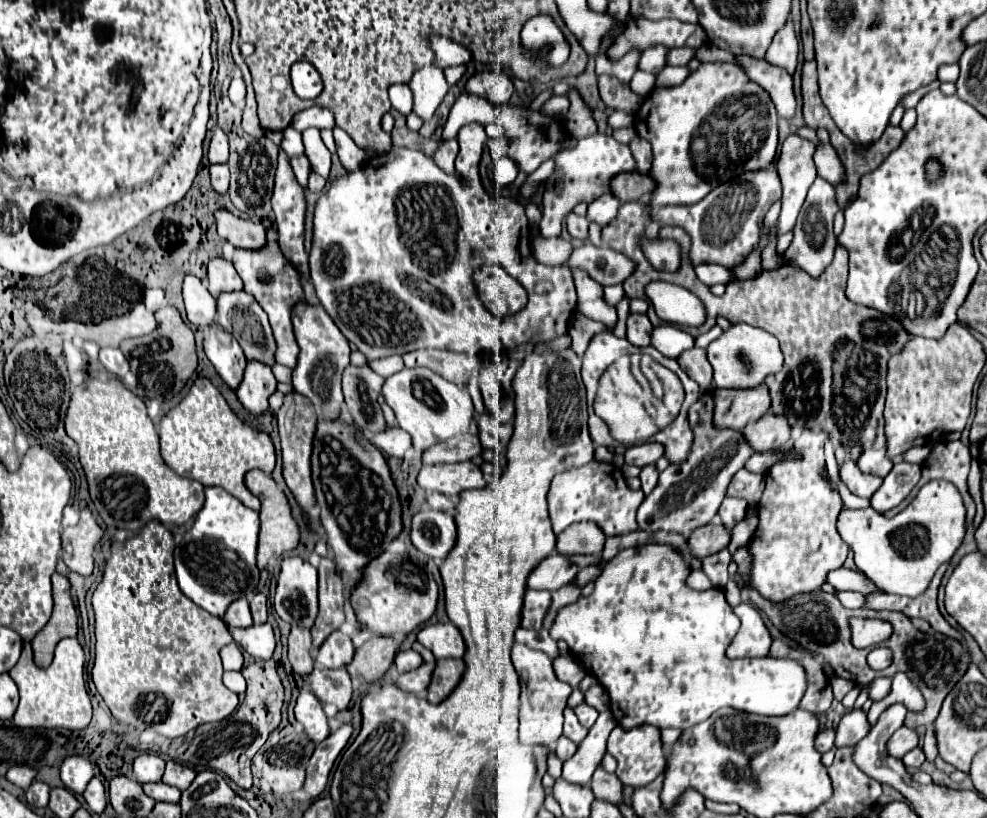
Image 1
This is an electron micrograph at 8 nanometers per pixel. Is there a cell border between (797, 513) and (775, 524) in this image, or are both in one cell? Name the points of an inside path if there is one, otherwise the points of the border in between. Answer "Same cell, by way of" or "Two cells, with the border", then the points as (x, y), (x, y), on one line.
Same cell, by way of (782, 511)

